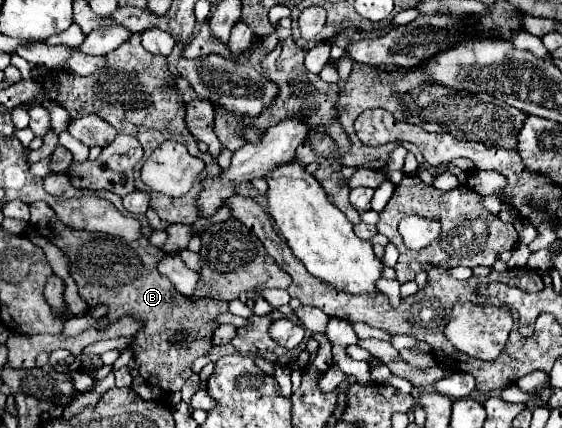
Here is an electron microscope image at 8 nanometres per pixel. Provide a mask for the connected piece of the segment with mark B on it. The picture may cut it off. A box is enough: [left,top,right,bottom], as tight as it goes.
[30,201,228,393]

